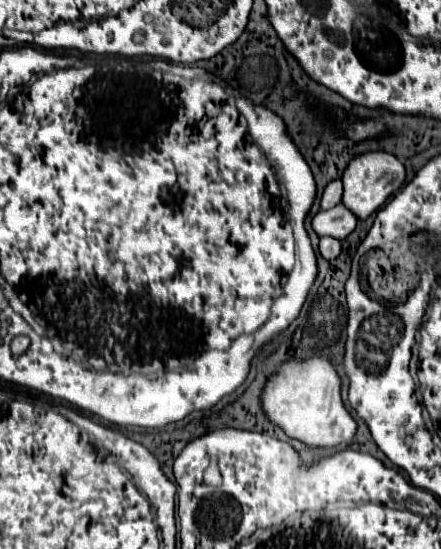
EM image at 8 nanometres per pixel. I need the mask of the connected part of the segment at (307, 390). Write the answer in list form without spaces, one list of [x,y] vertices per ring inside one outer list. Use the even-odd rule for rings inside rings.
[[[327,356],[293,358],[279,364],[261,392],[261,410],[271,424],[309,448],[333,448],[341,442],[351,444],[357,432],[357,422],[341,400],[341,376]]]

